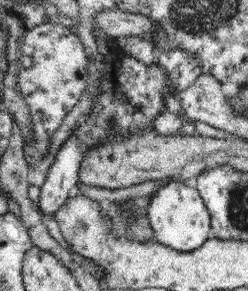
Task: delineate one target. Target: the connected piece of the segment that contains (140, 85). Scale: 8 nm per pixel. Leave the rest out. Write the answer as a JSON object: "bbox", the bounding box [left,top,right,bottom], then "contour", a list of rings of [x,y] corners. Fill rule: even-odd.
{"bbox":[36,47,177,218],"contour":[[[112,47],[110,49],[110,52],[106,56],[104,56],[104,63],[105,63],[105,67],[107,67],[107,69],[103,74],[103,79],[101,82],[102,93],[99,95],[99,97],[97,97],[97,104],[95,105],[92,114],[86,116],[85,120],[79,121],[79,123],[77,124],[78,128],[75,129],[75,134],[73,135],[73,137],[71,137],[69,140],[67,140],[67,143],[65,143],[65,145],[63,145],[63,147],[61,147],[61,149],[59,149],[59,153],[57,153],[57,156],[55,157],[55,161],[53,161],[53,164],[51,165],[50,169],[48,170],[48,173],[47,173],[44,183],[43,183],[42,187],[40,187],[40,197],[39,197],[39,201],[36,203],[36,205],[38,207],[38,210],[41,213],[43,213],[43,215],[49,215],[54,218],[54,213],[67,201],[67,198],[73,192],[75,192],[76,184],[79,181],[79,177],[78,177],[79,163],[81,163],[81,159],[83,159],[83,155],[88,150],[91,150],[92,148],[95,148],[98,144],[100,144],[99,141],[107,141],[108,140],[108,138],[105,138],[105,135],[107,135],[107,131],[109,131],[109,119],[112,119],[112,121],[114,121],[114,123],[116,123],[116,126],[114,127],[114,129],[116,129],[116,133],[122,133],[120,135],[120,137],[123,137],[123,135],[125,135],[125,133],[129,133],[129,131],[139,131],[139,129],[145,129],[145,127],[149,127],[149,125],[153,126],[152,124],[153,124],[153,120],[155,119],[155,117],[157,117],[157,115],[159,115],[159,113],[161,113],[161,111],[165,111],[165,105],[163,104],[163,93],[171,93],[171,94],[177,95],[177,93],[173,93],[173,90],[171,90],[171,88],[169,88],[169,85],[167,85],[167,78],[165,78],[165,72],[161,72],[161,68],[159,68],[159,66],[157,66],[157,64],[153,64],[152,66],[147,66],[147,65],[137,61],[137,59],[125,55],[125,53],[122,53],[115,47]]]}

